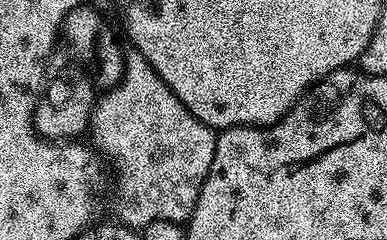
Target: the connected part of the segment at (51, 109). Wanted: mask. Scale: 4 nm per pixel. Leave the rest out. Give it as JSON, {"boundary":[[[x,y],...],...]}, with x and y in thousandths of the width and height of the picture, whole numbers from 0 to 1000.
{"boundary":[[[145,213],[132,225],[121,258],[119,338],[106,400],[90,425],[85,479],[90,550],[103,571],[121,588],[158,592],[212,575],[227,550],[235,450],[251,417],[251,367],[248,342],[235,342],[222,300],[227,292],[209,279],[181,217]]]}

